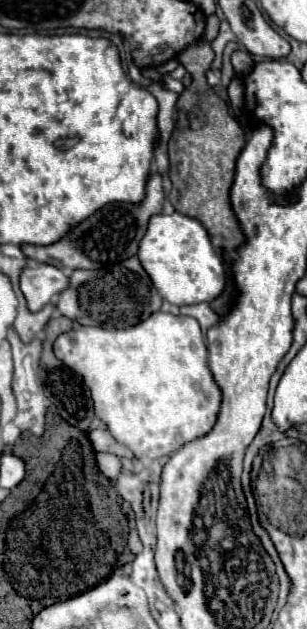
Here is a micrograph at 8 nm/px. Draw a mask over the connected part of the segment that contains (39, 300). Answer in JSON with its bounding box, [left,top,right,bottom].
[20,264,68,312]

